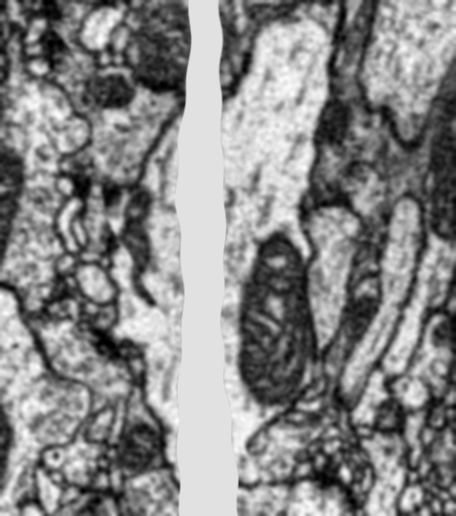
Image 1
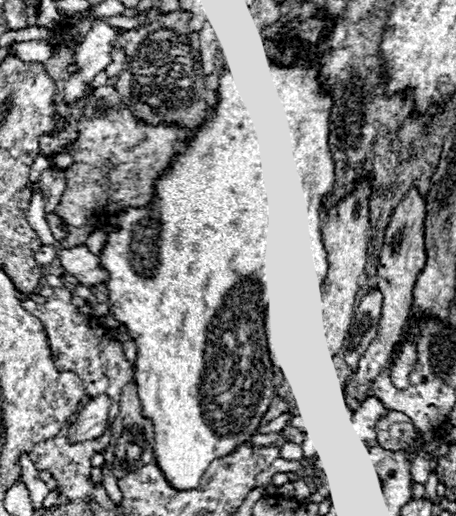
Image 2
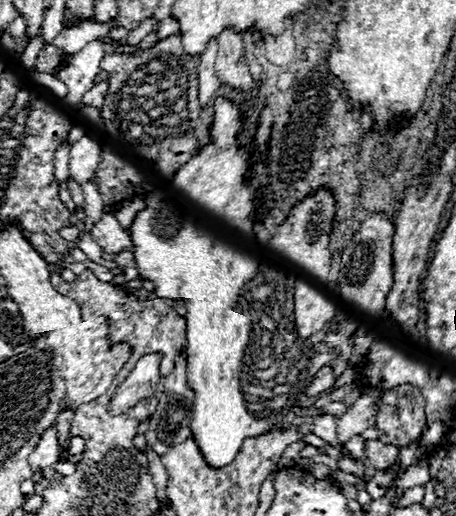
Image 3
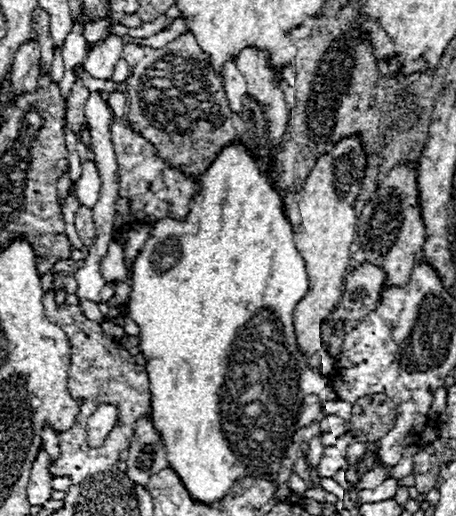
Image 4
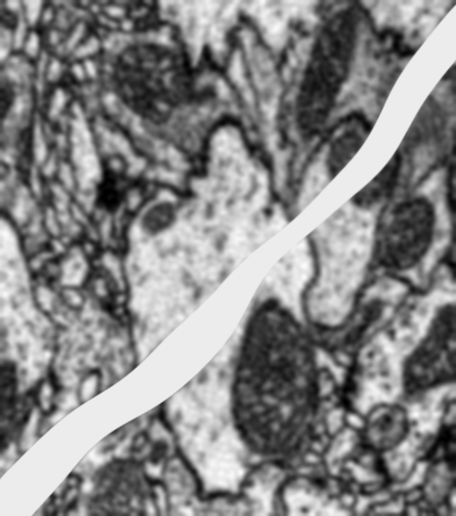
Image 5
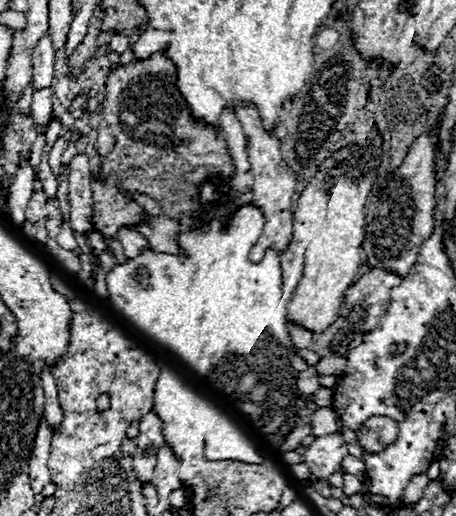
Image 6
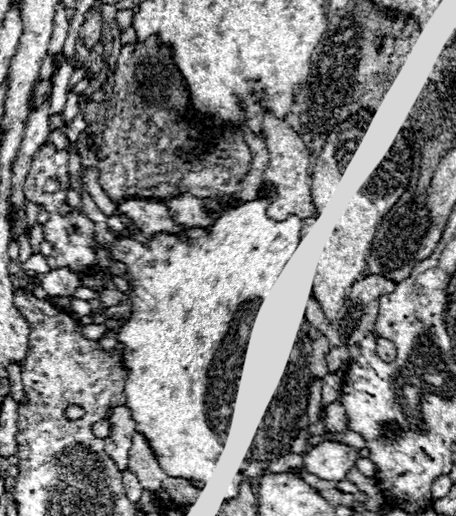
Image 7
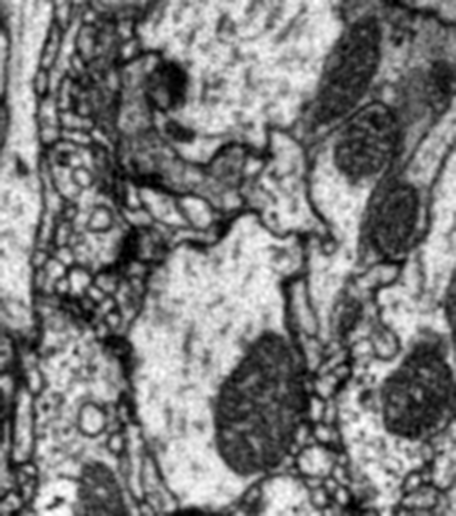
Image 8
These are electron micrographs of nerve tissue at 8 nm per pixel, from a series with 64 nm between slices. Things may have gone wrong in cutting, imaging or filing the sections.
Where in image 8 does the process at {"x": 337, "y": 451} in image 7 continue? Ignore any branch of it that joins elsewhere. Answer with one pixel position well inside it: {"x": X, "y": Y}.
{"x": 317, "y": 461}

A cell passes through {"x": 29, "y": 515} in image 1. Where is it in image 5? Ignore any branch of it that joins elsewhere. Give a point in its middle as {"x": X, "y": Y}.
{"x": 29, "y": 436}

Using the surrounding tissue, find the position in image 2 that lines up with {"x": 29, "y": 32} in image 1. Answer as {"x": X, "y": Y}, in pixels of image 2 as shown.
{"x": 29, "y": 16}

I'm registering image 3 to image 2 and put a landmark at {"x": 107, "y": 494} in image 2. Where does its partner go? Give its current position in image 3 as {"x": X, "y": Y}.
{"x": 148, "y": 469}

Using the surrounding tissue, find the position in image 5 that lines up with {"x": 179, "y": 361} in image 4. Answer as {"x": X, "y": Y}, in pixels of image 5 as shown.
{"x": 162, "y": 317}

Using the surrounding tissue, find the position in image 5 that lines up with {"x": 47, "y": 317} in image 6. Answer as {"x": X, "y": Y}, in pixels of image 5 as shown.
{"x": 29, "y": 337}

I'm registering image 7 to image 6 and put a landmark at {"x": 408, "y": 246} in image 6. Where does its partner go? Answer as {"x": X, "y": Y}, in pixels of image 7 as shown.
{"x": 406, "y": 267}

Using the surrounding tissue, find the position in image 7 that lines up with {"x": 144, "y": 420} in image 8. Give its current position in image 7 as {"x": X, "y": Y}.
{"x": 132, "y": 405}

